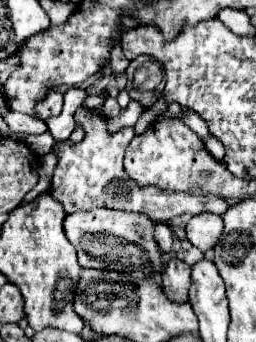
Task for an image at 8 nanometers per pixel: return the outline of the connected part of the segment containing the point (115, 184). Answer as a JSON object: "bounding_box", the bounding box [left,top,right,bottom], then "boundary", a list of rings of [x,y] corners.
{"bounding_box":[50,106,228,222],"boundary":[[[80,106],[74,114],[76,124],[84,126],[86,136],[80,142],[64,140],[56,142],[52,148],[52,154],[58,156],[58,164],[54,168],[52,188],[50,194],[60,200],[66,208],[66,212],[74,210],[128,210],[128,212],[142,212],[150,216],[154,222],[168,222],[174,216],[182,214],[224,214],[228,208],[228,202],[216,196],[196,196],[186,192],[168,192],[156,186],[138,186],[134,180],[128,178],[124,170],[124,146],[130,144],[130,140],[136,136],[134,128],[122,128],[118,132],[108,132],[106,116],[96,114],[90,108]]]}

